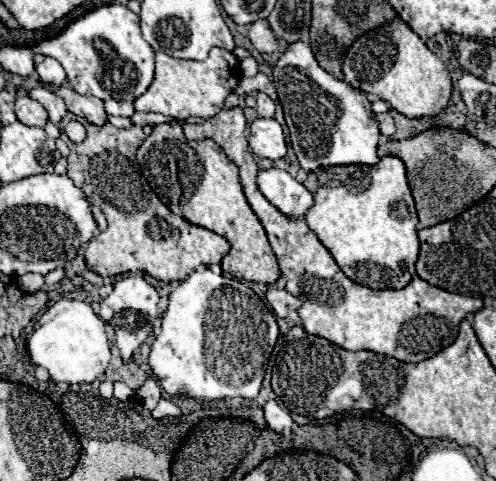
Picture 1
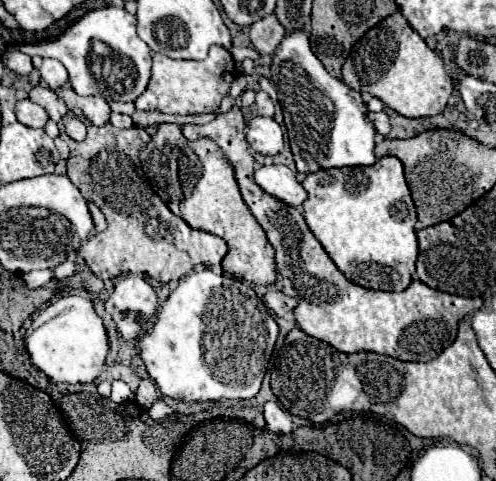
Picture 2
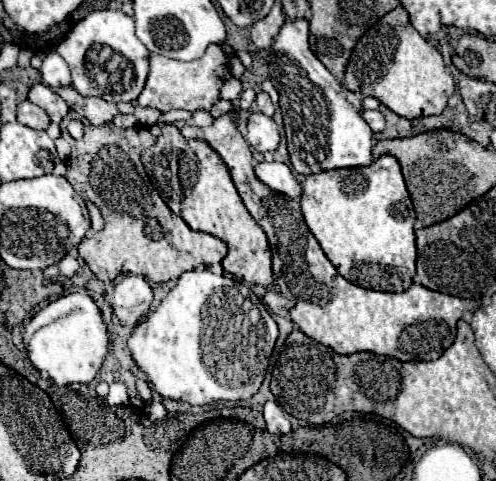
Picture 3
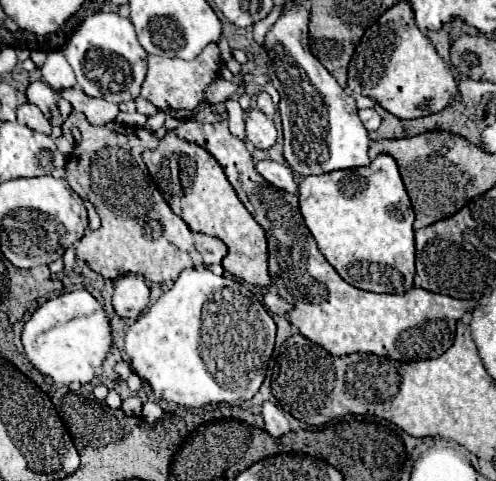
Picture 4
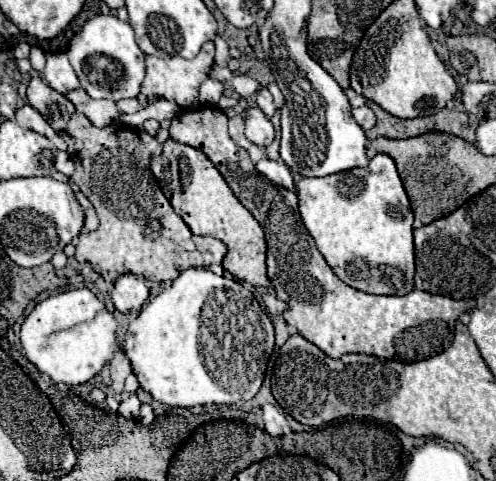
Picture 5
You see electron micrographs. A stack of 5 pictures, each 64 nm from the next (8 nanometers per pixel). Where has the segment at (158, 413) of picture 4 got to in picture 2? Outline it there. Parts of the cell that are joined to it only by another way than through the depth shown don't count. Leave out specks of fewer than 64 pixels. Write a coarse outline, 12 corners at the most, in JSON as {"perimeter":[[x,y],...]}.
{"perimeter":[[164,400],[154,402],[148,414],[160,420],[174,410]]}

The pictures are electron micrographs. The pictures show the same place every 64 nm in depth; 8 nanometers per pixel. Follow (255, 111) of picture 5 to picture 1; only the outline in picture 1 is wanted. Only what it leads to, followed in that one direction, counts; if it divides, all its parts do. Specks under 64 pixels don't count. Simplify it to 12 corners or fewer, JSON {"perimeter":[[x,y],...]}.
{"perimeter":[[276,120],[250,124],[250,150],[258,158],[286,156],[284,130]]}

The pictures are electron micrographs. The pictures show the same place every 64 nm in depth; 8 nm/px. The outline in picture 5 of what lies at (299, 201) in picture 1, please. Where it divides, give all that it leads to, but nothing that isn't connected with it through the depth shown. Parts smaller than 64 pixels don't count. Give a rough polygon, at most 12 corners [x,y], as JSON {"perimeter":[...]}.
{"perimeter":[[260,160],[256,170],[276,186],[294,190],[292,172],[284,162]]}

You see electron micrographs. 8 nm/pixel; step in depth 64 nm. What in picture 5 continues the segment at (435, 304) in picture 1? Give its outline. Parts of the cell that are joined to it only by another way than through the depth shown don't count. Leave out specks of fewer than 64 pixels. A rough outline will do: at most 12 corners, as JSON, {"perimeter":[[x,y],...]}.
{"perimeter":[[208,106],[172,120],[268,242],[284,320],[332,358],[450,348],[468,302],[344,284],[298,212]]}

